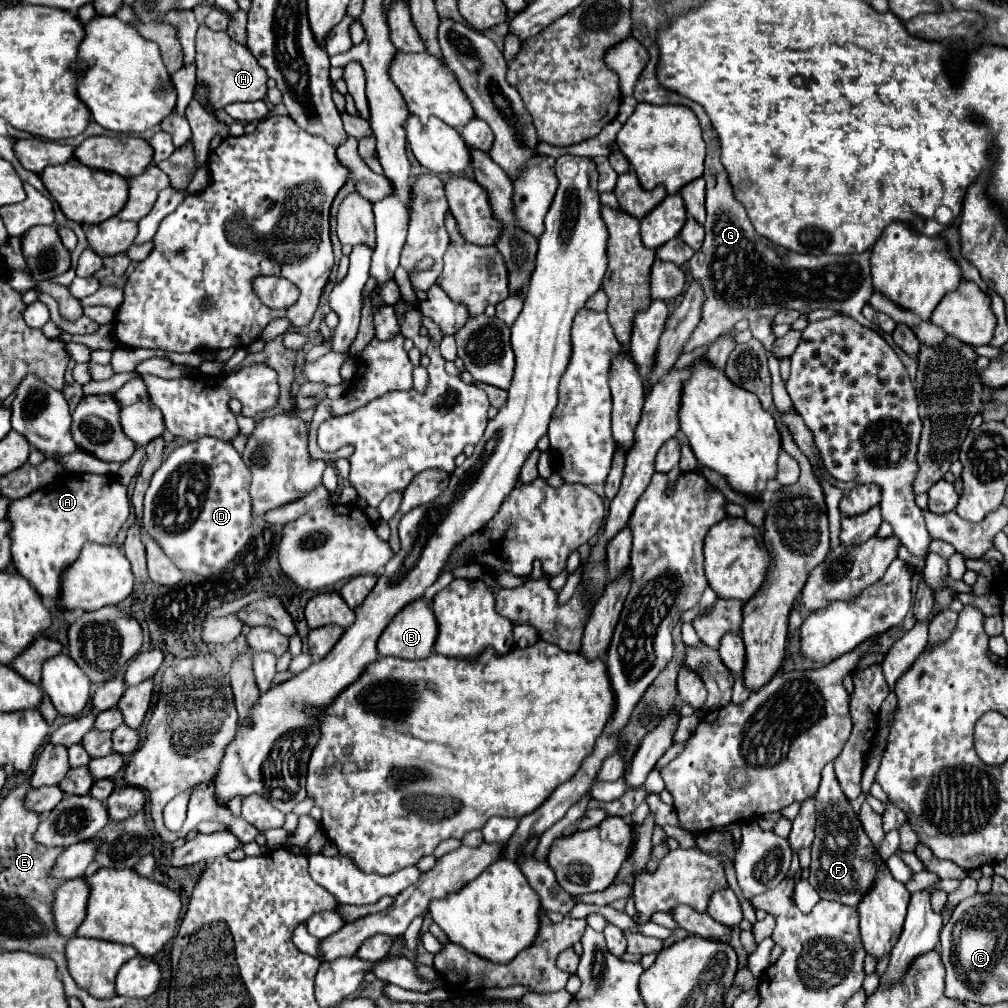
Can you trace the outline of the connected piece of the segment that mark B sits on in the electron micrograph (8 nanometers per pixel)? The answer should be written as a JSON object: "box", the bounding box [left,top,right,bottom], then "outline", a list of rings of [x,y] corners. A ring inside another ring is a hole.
{"box":[378,600,438,660],"outline":[[[414,600],[386,626],[386,632],[382,632],[378,640],[378,652],[380,656],[398,656],[408,660],[428,658],[436,634],[438,626],[432,610],[422,600]]]}

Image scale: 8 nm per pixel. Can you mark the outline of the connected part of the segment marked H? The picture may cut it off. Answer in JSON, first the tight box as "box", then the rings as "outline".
{"box":[196,26,268,108],"outline":[[[200,26],[196,34],[196,78],[210,84],[210,102],[214,108],[224,108],[232,102],[252,102],[266,96],[268,74],[254,60],[246,46],[230,40],[228,32],[214,32],[208,26]]]}

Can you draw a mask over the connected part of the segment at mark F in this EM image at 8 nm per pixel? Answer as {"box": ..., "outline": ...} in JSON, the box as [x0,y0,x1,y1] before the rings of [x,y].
{"box":[810,762,878,908],"outline":[[[832,762],[822,770],[822,782],[816,792],[816,836],[810,846],[812,864],[810,864],[810,884],[824,900],[834,900],[846,906],[856,908],[860,900],[870,892],[878,874],[878,848],[866,836],[858,814],[844,796]]]}

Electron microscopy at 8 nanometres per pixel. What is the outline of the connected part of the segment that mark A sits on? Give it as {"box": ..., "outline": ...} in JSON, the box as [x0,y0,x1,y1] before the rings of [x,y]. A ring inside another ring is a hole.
{"box":[8,474,130,600],"outline":[[[66,474],[50,484],[50,488],[40,488],[26,498],[12,500],[8,516],[12,520],[10,538],[16,570],[40,596],[58,600],[62,572],[76,562],[86,542],[114,542],[130,516],[130,500],[126,486],[116,476]]]}

